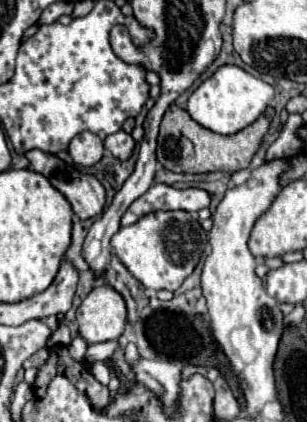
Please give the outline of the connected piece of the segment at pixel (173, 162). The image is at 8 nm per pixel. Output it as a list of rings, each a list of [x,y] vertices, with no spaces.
[[[175,103],[165,111],[159,131],[159,145],[157,145],[157,161],[165,169],[181,169],[185,173],[211,173],[211,171],[227,171],[235,173],[239,169],[245,169],[255,151],[261,145],[263,135],[269,129],[269,119],[261,115],[253,125],[233,133],[233,135],[219,135],[205,127],[201,127],[197,121],[189,117],[189,113]]]

